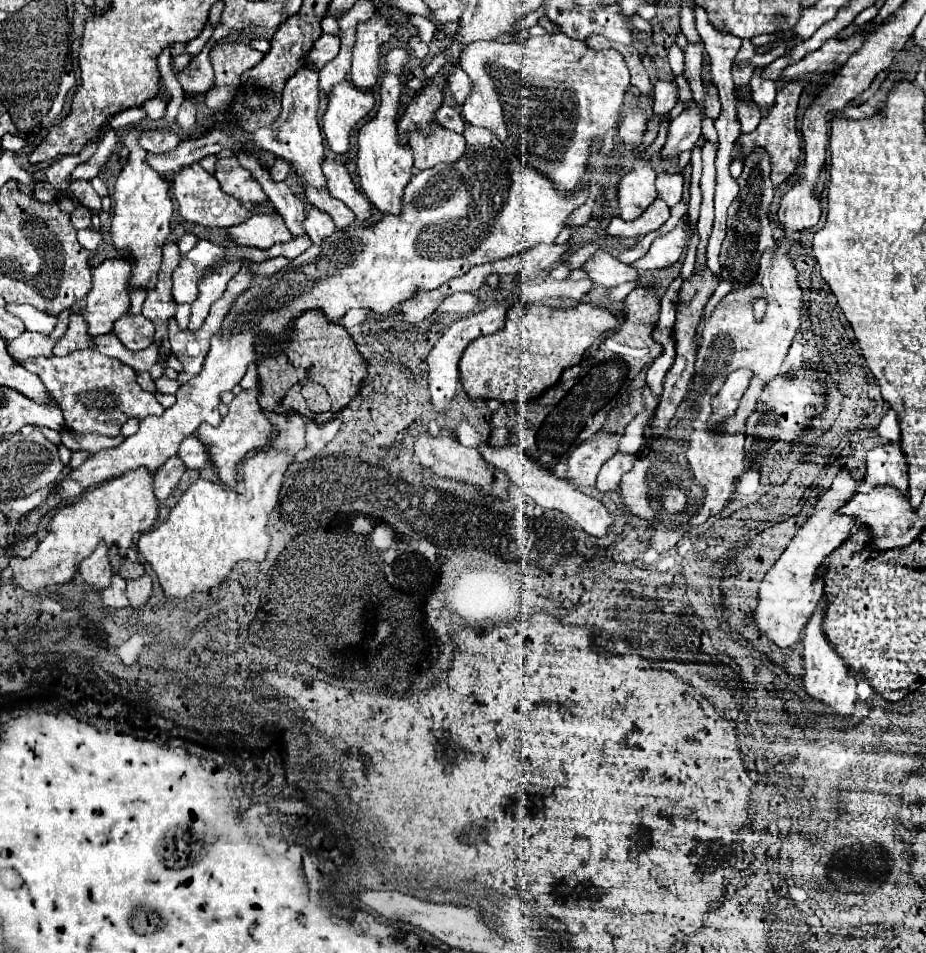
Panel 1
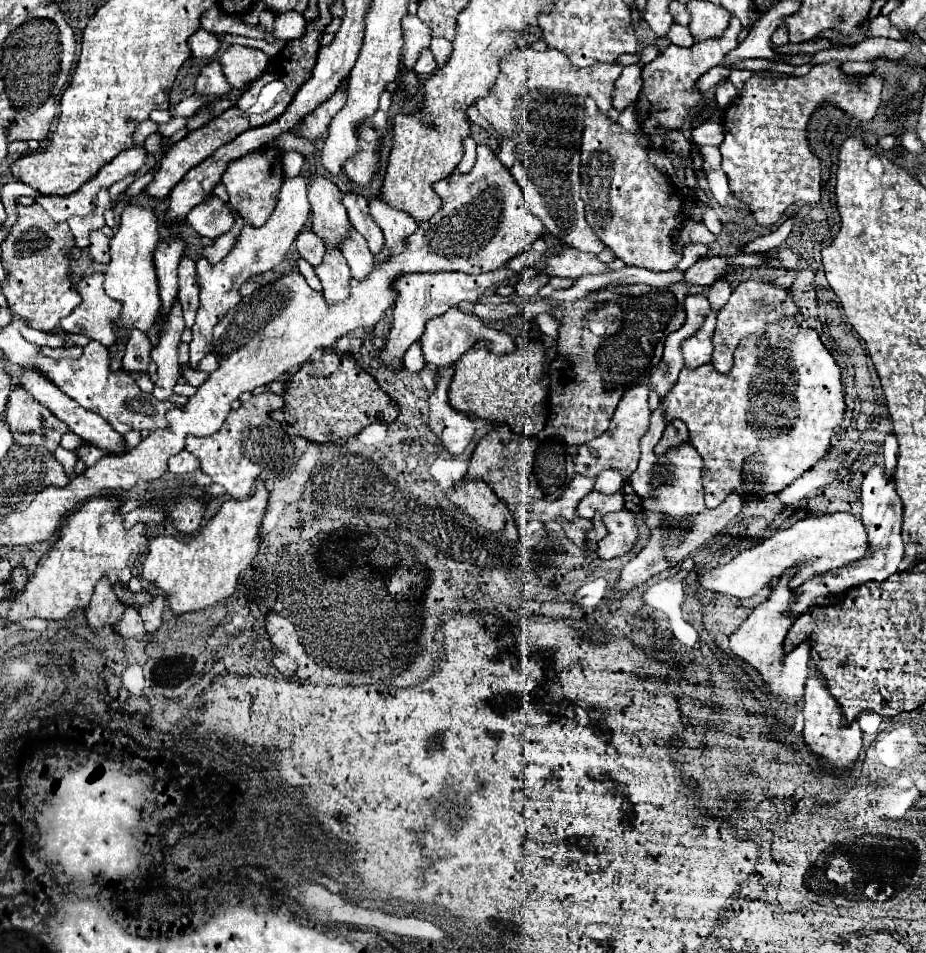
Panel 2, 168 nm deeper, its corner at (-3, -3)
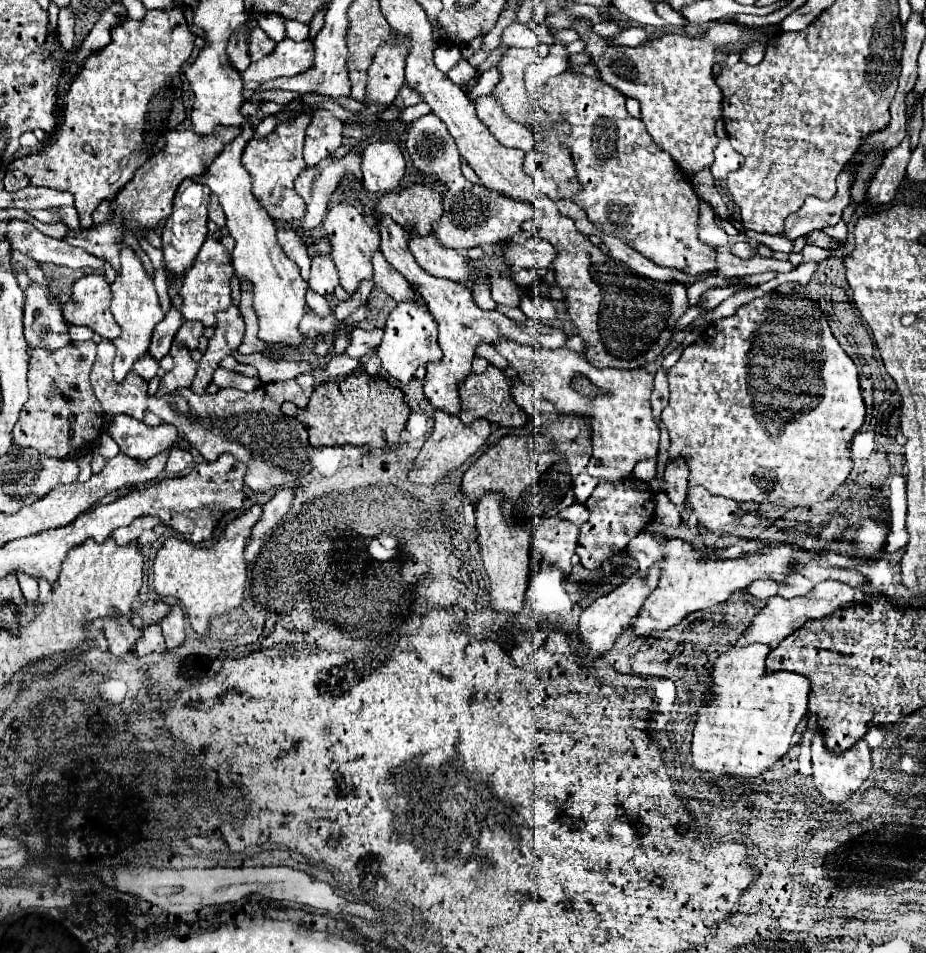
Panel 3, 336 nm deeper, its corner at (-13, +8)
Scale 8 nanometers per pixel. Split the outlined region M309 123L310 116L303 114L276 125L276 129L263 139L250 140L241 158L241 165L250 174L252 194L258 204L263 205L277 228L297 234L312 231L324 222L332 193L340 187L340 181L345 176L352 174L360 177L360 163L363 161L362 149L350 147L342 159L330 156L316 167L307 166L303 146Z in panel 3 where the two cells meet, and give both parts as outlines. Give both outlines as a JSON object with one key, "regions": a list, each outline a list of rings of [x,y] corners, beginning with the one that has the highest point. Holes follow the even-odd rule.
{"regions":[[[[308,114],[298,115],[290,121],[276,125],[276,129],[263,139],[250,140],[244,148],[241,165],[250,174],[252,194],[273,220],[299,220],[305,214],[306,205],[296,193],[294,181],[307,167],[303,157],[303,146],[309,123]]],[[[350,147],[350,151],[348,151],[342,159],[336,159],[337,156],[330,156],[329,159],[322,160],[321,164],[317,164],[316,167],[307,166],[294,181],[294,189],[296,193],[302,197],[306,205],[305,214],[299,220],[274,220],[274,224],[277,225],[277,228],[294,231],[294,233],[299,234],[312,231],[312,229],[322,224],[331,204],[332,193],[340,187],[340,181],[349,174],[360,177],[362,157],[363,152],[360,147],[359,149]]]]}

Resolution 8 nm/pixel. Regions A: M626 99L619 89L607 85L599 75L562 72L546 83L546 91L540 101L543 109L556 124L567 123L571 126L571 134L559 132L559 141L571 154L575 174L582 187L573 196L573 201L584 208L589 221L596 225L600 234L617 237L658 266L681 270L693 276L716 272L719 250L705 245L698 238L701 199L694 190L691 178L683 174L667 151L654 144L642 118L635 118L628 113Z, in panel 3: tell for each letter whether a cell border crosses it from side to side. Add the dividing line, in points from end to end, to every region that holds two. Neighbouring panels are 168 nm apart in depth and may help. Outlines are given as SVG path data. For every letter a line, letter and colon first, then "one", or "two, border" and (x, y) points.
A: one

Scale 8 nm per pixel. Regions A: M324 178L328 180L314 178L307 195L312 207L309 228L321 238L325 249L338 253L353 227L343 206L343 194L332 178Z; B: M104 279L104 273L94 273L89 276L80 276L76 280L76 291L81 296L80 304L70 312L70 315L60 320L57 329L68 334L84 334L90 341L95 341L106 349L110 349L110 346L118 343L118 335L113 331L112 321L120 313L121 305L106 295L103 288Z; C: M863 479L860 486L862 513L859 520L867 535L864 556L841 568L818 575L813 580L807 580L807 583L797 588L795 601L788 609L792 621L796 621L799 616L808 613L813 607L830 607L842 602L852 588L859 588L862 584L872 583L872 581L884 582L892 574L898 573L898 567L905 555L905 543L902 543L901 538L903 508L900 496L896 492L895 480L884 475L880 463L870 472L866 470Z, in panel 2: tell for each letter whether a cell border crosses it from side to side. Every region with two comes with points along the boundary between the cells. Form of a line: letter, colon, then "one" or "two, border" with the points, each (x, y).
A: one
B: one
C: one

